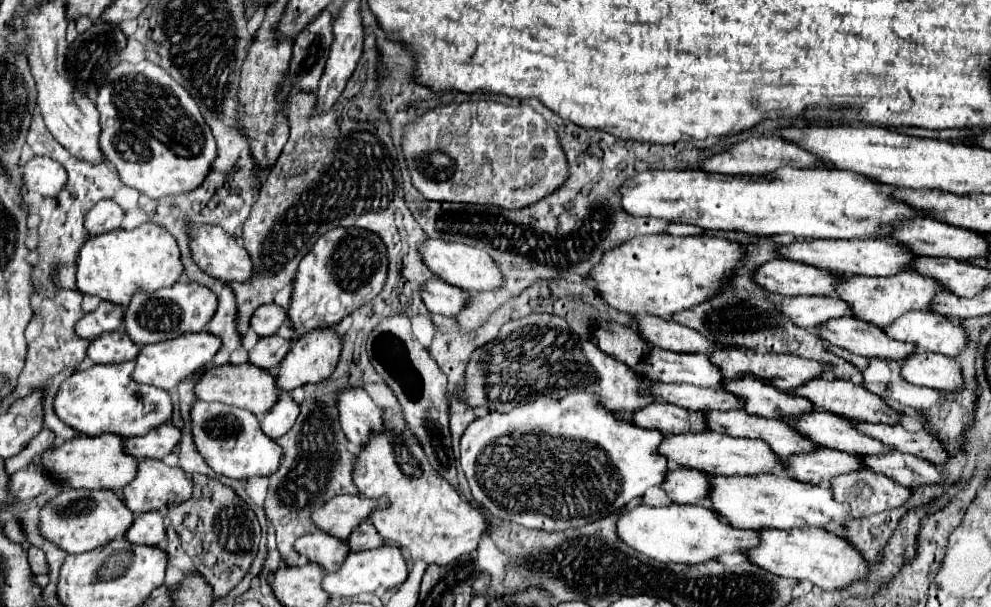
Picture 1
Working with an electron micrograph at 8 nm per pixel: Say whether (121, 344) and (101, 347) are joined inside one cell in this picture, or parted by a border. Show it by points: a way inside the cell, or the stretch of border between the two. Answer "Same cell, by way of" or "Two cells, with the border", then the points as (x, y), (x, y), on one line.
Same cell, by way of (112, 348), (103, 354)

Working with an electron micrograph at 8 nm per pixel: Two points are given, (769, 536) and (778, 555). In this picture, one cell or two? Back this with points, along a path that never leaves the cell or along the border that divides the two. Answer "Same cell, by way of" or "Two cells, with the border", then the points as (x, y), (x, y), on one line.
Same cell, by way of (772, 547)

